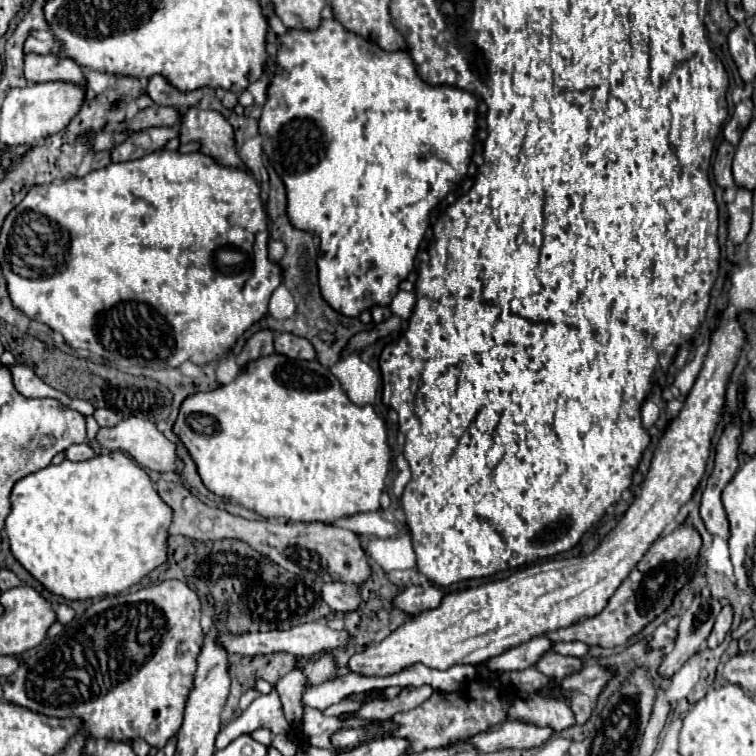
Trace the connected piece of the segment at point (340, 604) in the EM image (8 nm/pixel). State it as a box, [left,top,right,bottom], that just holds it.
[322,583,360,613]

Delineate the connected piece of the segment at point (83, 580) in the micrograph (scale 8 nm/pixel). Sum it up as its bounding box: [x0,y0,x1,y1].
[6,451,172,601]

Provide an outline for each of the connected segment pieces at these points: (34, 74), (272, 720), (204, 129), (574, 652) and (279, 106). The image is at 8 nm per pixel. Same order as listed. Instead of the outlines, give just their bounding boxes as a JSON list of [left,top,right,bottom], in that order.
[[24,53,86,85],[216,689,288,749],[180,107,244,169],[552,641,590,657],[260,19,478,317]]

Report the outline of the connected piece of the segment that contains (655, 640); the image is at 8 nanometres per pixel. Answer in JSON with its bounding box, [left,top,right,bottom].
[648,625,676,649]

